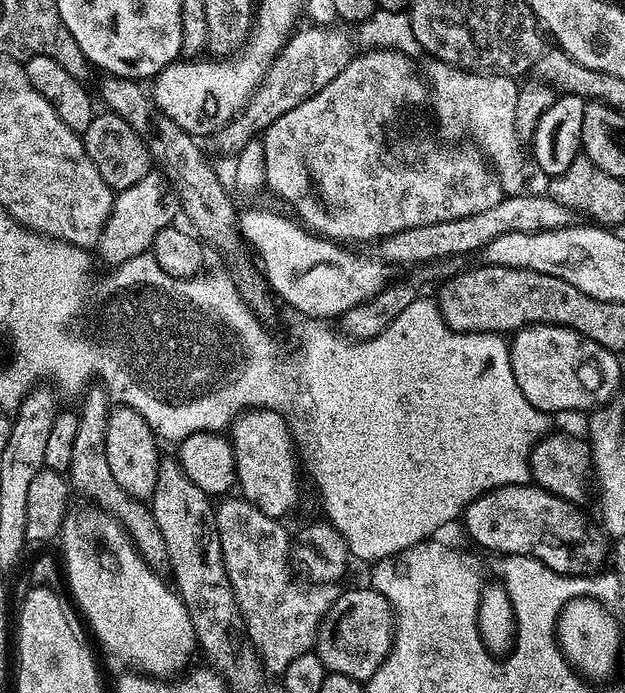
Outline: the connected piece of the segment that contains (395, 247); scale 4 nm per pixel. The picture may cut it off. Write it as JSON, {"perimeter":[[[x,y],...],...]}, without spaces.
{"perimeter":[[[505,195],[498,202],[498,206],[490,206],[490,210],[482,210],[482,214],[470,214],[466,218],[430,222],[426,226],[410,226],[406,230],[398,230],[394,235],[383,237],[379,241],[379,259],[389,266],[432,264],[435,260],[448,260],[451,256],[468,256],[471,252],[479,253],[491,240],[498,238],[498,234],[545,232],[567,228],[573,223],[573,213],[558,202],[554,202],[548,195],[526,195]]]}

